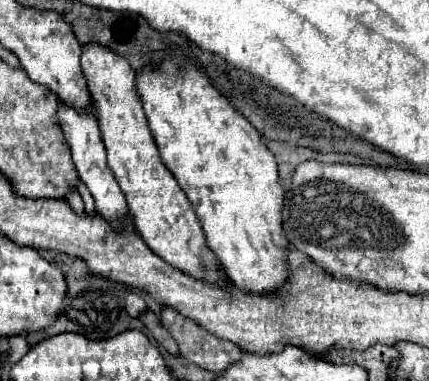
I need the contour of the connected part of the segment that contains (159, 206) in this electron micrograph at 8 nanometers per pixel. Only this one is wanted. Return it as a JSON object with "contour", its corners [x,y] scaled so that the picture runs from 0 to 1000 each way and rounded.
{"contour":[[[228,113],[196,123],[191,186],[219,260],[233,349],[252,396],[252,433],[294,512],[322,617],[331,617],[340,643],[401,701],[415,701],[424,717],[452,732],[471,732],[485,748],[503,748],[517,727],[508,717],[513,690],[485,654],[476,612],[466,612],[466,580],[448,533],[406,470],[401,449],[373,417],[359,354],[331,286],[326,249],[317,239],[317,192],[289,150]]]}

